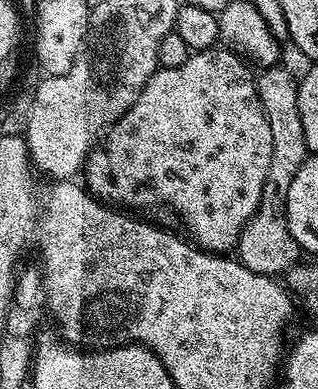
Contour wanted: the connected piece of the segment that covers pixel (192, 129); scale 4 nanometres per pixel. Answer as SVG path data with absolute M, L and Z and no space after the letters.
M215 46L206 48L203 52L191 52L190 57L184 62L184 66L159 67L158 71L152 74L152 78L148 78L148 82L143 86L134 105L116 123L110 125L105 139L89 152L84 165L84 175L86 174L84 184L91 196L122 210L146 208L149 204L154 208L171 208L182 219L182 224L186 227L187 232L185 235L203 252L230 254L237 249L238 239L244 226L250 221L252 214L256 214L256 210L260 206L260 198L264 194L264 182L271 158L272 130L268 126L268 118L264 114L262 103L258 100L255 73L251 71L246 61L241 56L237 56L229 47Z

